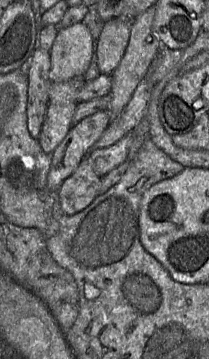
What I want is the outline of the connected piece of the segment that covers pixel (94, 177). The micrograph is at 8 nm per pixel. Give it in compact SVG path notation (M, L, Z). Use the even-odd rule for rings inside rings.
M86 156L76 171L59 190L61 208L67 215L75 215L88 207L99 195L102 177L98 176Z

